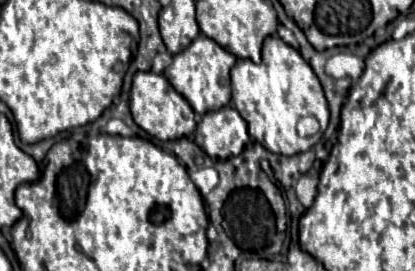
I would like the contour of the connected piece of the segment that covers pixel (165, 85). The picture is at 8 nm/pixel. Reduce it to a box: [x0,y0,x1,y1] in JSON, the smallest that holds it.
[130,72,196,140]

